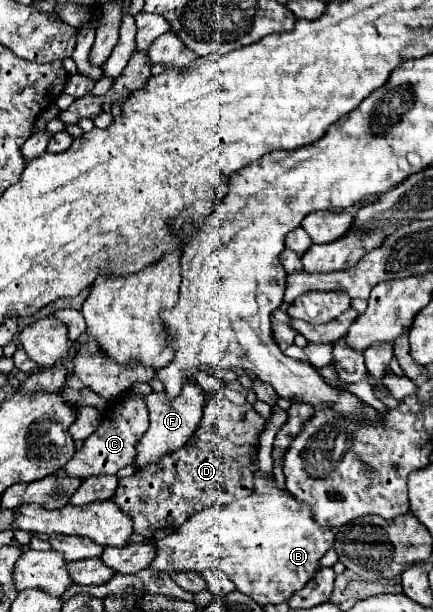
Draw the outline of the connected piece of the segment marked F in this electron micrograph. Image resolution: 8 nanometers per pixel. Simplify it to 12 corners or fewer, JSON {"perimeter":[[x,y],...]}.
{"perimeter":[[191,379],[175,401],[145,397],[149,429],[137,443],[141,469],[195,433],[205,391]]}

